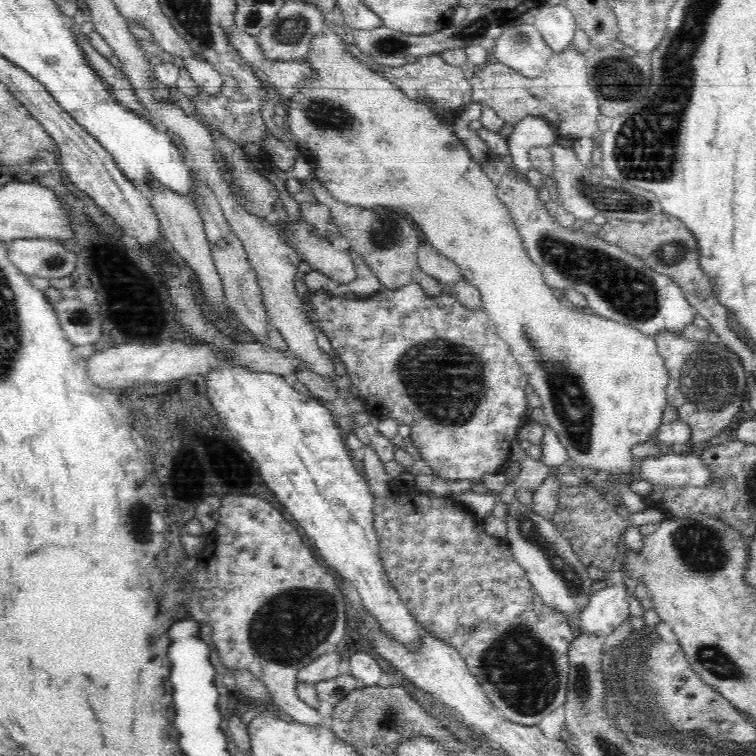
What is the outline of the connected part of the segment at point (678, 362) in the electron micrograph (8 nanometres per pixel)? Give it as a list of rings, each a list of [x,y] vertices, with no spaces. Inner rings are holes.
[[[662,334],[655,337],[659,356],[664,360],[668,371],[667,405],[678,410],[678,421],[690,427],[690,438],[687,444],[690,448],[699,449],[702,444],[720,435],[727,427],[730,427],[740,412],[742,400],[747,392],[748,372],[740,363],[740,358],[723,344],[714,344],[708,340],[704,342],[690,342],[682,336]]]

